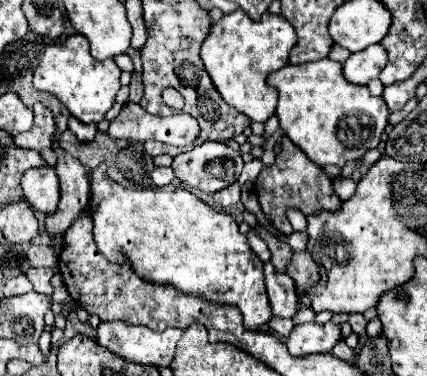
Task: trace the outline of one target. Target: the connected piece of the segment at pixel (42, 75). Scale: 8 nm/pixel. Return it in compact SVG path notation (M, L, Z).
M73 34L65 42L45 48L45 54L33 74L33 86L37 90L55 94L83 124L97 124L105 118L107 110L115 102L115 96L121 88L119 76L121 68L115 64L115 60L93 60L85 36Z

